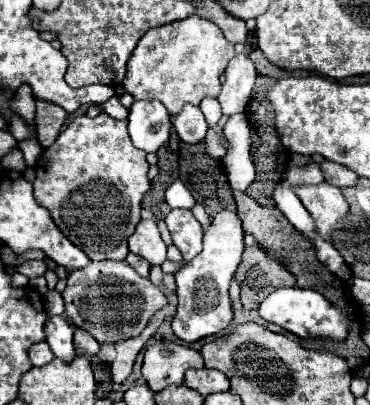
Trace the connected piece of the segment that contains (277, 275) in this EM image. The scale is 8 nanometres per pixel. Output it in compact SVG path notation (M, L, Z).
M259 246L245 248L235 280L241 284L241 302L245 310L259 308L271 292L283 286L297 286L295 276L277 260L269 258Z

